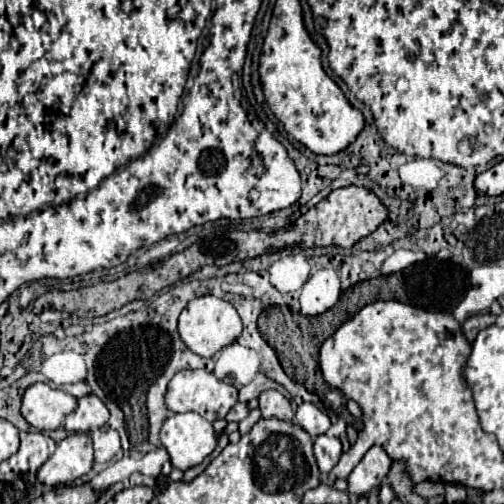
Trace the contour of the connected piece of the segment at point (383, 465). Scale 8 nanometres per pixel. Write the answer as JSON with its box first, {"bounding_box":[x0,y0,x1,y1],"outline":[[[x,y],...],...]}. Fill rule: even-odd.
{"bounding_box":[348,445,392,497],"outline":[[[374,445],[350,473],[348,493],[362,497],[362,495],[368,495],[370,491],[378,489],[384,475],[390,471],[390,467],[392,467],[392,461],[386,455],[386,451],[378,445]]]}

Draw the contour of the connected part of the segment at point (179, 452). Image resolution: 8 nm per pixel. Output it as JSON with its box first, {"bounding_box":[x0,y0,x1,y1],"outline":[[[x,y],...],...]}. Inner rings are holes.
{"bounding_box":[160,411,216,471],"outline":[[[192,411],[170,415],[162,425],[160,441],[172,465],[180,471],[202,463],[202,459],[216,449],[216,433],[210,421]]]}

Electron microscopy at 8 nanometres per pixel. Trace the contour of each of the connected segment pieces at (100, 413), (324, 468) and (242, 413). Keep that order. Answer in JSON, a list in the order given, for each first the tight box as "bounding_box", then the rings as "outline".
[{"bounding_box":[64,395,110,433],"outline":[[[86,395],[78,399],[78,407],[66,417],[64,427],[70,433],[86,433],[90,429],[98,429],[108,421],[110,413],[106,405],[96,395]]]},{"bounding_box":[314,435,342,475],"outline":[[[318,435],[316,441],[314,441],[314,455],[316,455],[316,461],[318,461],[320,473],[328,475],[342,455],[340,439],[328,437],[328,435]]]},{"bounding_box":[226,403,248,423],"outline":[[[236,403],[236,405],[228,411],[226,421],[228,421],[228,423],[230,423],[230,421],[236,421],[236,423],[238,423],[238,421],[242,421],[246,415],[248,415],[248,407],[246,407],[244,403]]]}]

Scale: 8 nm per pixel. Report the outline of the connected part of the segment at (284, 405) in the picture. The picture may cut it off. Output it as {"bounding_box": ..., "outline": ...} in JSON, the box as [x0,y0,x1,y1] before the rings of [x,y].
{"bounding_box":[258,389,294,421],"outline":[[[270,389],[270,391],[264,391],[258,397],[258,401],[260,401],[262,417],[278,417],[282,421],[292,421],[294,411],[290,407],[290,401],[282,393]]]}

